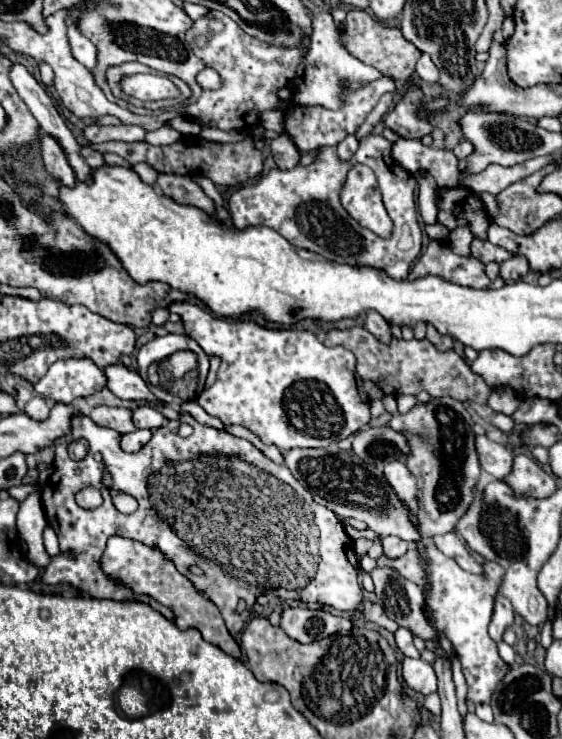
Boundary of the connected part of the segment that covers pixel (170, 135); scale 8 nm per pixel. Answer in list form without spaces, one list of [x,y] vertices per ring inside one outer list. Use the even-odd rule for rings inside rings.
[[[163,126],[163,128],[159,128],[159,130],[147,132],[145,142],[147,142],[147,144],[155,144],[155,146],[165,146],[165,144],[173,144],[175,140],[181,140],[181,138],[183,138],[183,136],[181,136],[177,130],[169,128],[169,126]]]

